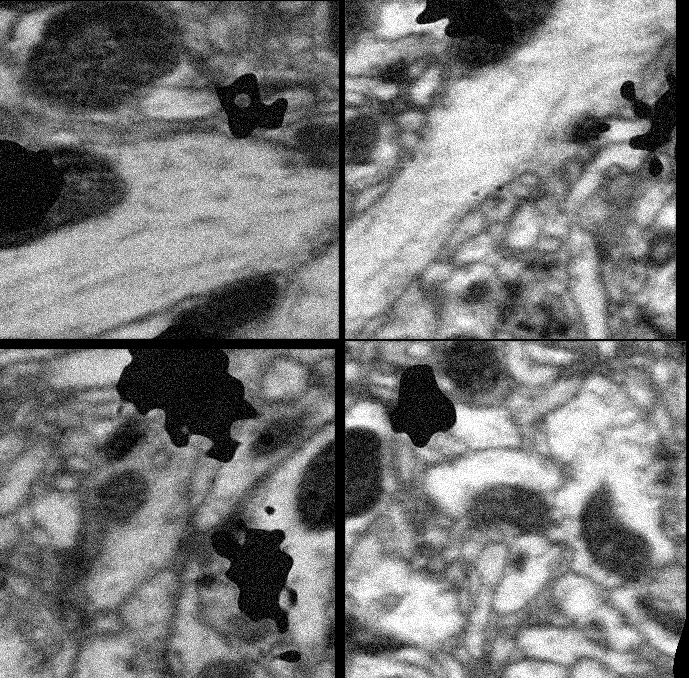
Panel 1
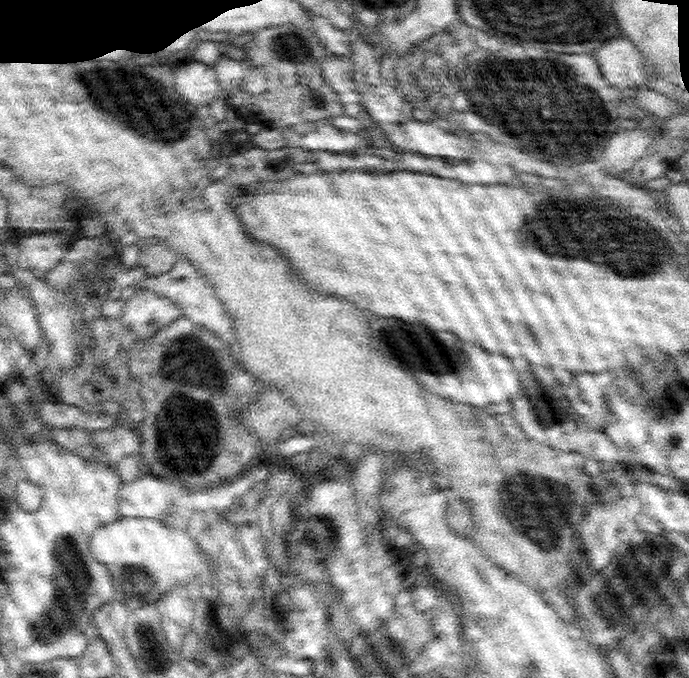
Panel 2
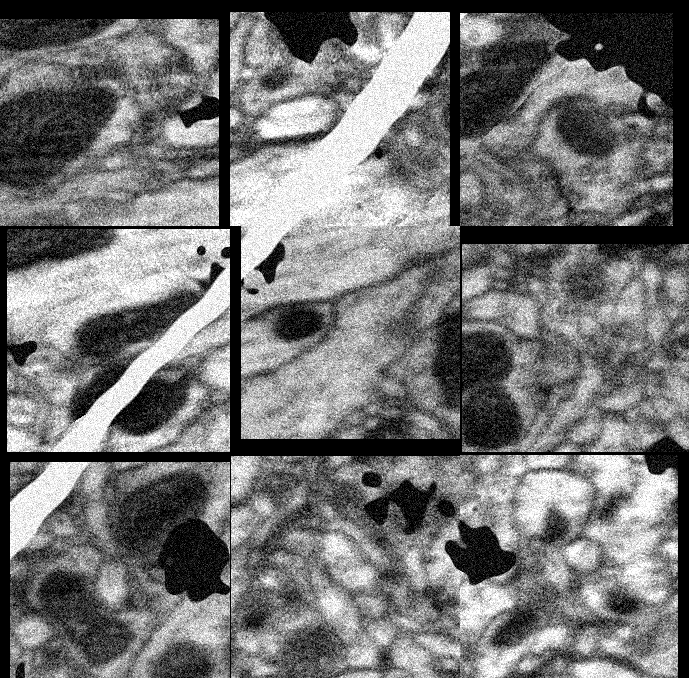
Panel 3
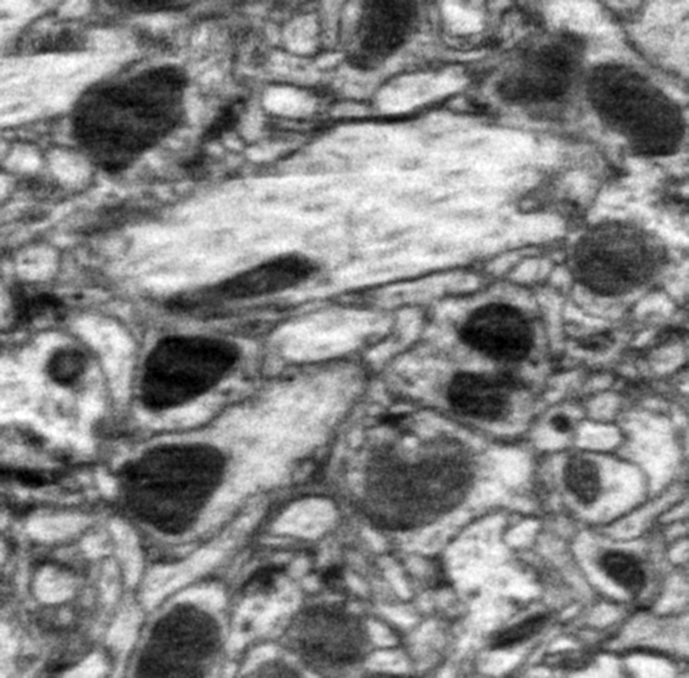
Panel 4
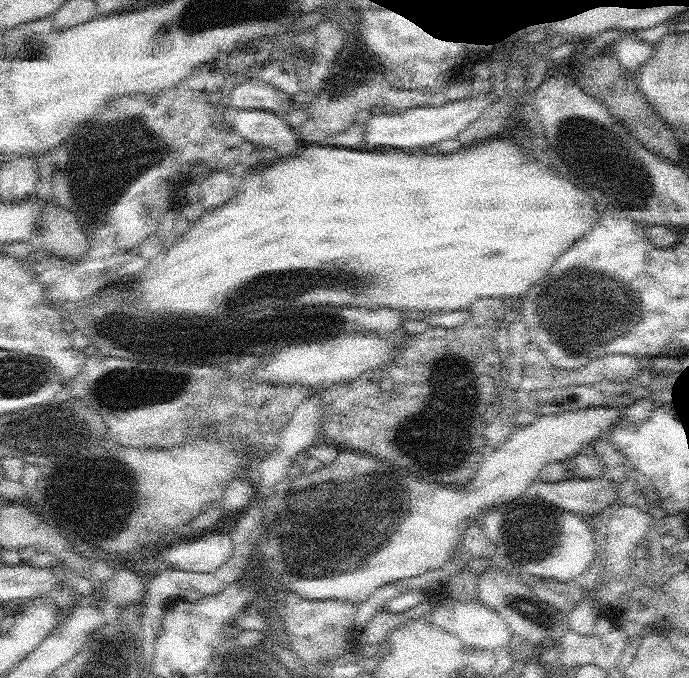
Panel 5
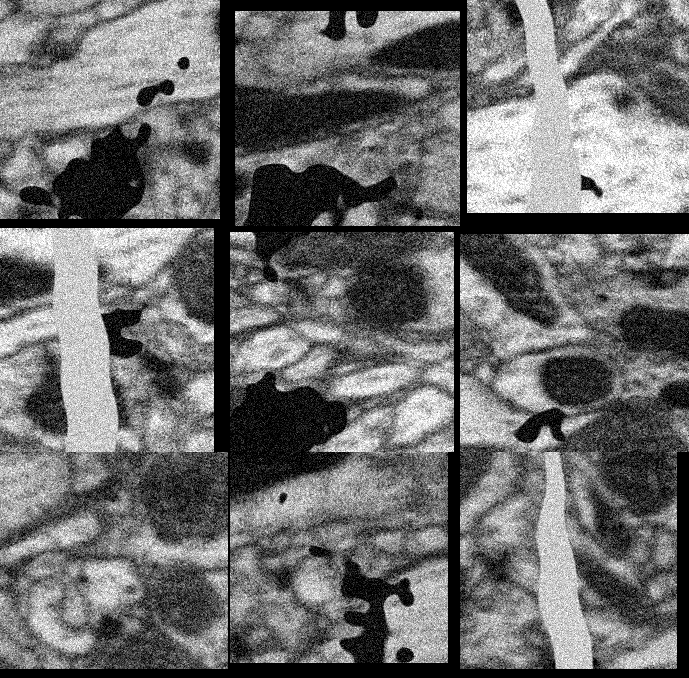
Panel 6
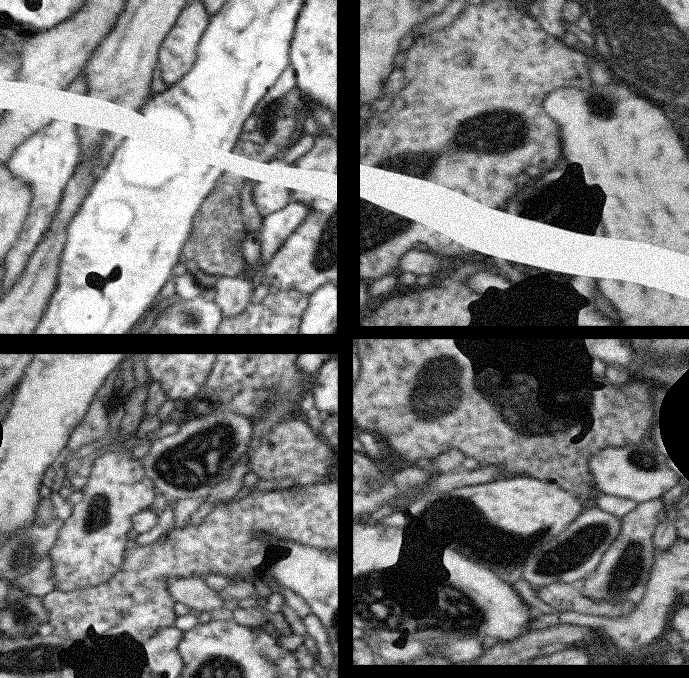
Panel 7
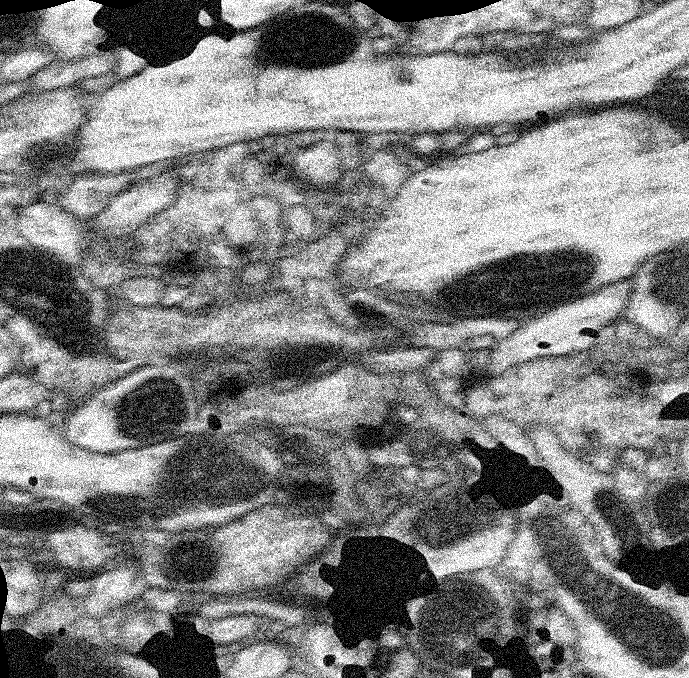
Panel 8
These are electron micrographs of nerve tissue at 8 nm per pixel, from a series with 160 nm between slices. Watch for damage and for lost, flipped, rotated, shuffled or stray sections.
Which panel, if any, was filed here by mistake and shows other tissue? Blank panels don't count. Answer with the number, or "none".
7

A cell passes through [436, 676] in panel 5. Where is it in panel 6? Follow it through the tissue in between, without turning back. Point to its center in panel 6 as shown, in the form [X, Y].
[500, 635]

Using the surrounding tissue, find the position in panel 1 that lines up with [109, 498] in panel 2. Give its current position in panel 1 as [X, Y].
[558, 433]

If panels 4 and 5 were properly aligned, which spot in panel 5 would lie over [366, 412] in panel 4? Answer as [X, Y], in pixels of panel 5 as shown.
[301, 453]

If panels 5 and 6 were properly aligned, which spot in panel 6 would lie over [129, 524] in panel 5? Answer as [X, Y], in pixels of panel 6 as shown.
[445, 309]

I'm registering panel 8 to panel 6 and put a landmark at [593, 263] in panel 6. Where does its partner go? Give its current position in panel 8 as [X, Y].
[144, 296]

